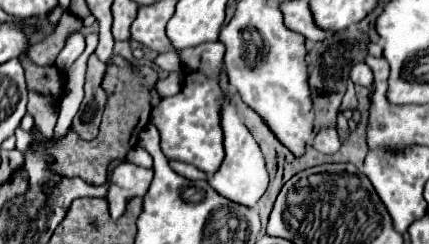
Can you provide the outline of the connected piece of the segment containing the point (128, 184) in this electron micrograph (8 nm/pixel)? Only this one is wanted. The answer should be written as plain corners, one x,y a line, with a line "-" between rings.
121,163
111,177
111,185
109,185
109,211
111,217
117,219
121,217
121,213
125,211
125,203
131,197
143,197
149,189
149,181
153,179
153,171
145,169
145,167
137,167
133,163

